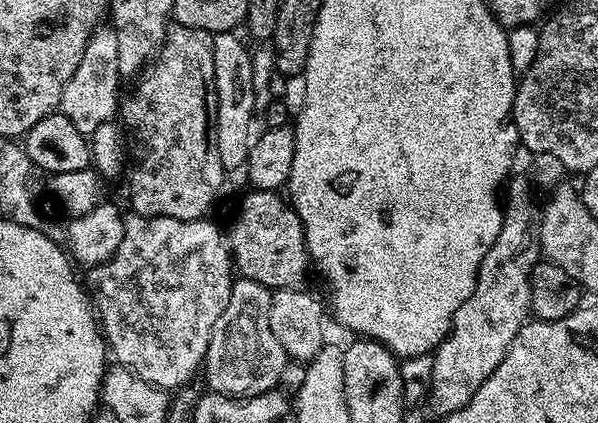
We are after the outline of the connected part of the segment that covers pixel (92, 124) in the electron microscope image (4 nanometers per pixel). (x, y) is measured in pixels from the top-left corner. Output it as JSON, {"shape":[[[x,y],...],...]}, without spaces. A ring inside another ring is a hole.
{"shape":[[[100,26],[89,38],[85,54],[81,54],[81,62],[77,62],[77,70],[73,70],[73,78],[69,78],[61,94],[59,108],[83,136],[90,138],[102,123],[116,115],[121,103],[119,83],[117,34],[111,26]]]}

